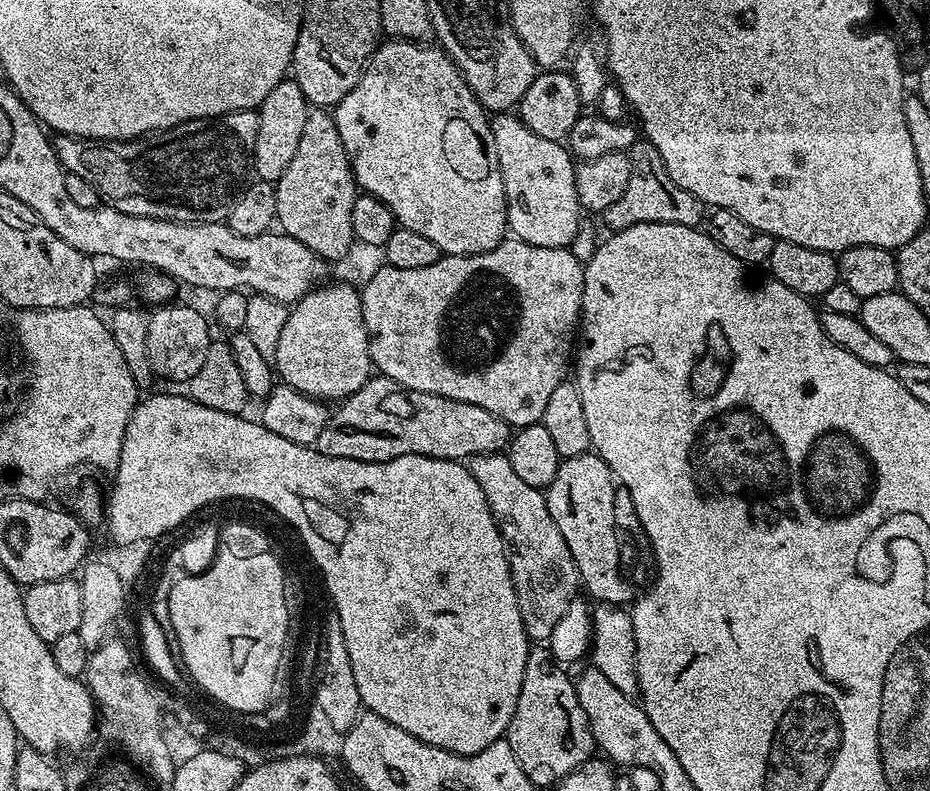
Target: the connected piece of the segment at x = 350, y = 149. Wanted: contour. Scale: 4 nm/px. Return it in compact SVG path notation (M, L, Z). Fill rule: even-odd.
M412 42L384 43L381 43L373 52L371 61L365 67L354 90L350 90L350 94L346 94L346 98L342 98L334 108L336 129L342 138L342 146L346 146L346 154L352 172L356 175L357 185L367 195L377 196L392 211L392 217L395 218L399 227L409 228L414 230L414 234L423 234L425 238L430 238L430 242L434 242L434 246L438 246L441 253L449 256L473 256L479 252L494 250L506 239L510 229L506 210L506 190L502 186L502 170L498 162L498 154L492 137L492 126L486 115L486 109L476 101L476 95L460 77L455 62L445 54L443 48L439 46L420 48L424 46L417 46Z

